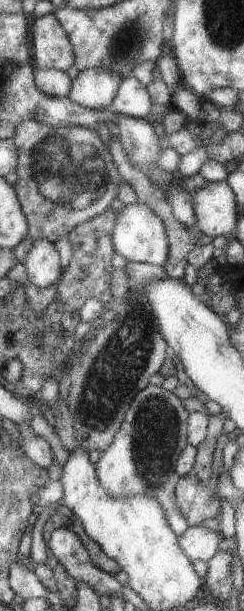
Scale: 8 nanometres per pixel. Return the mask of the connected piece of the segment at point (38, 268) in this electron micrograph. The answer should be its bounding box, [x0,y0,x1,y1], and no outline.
[23,239,64,288]

